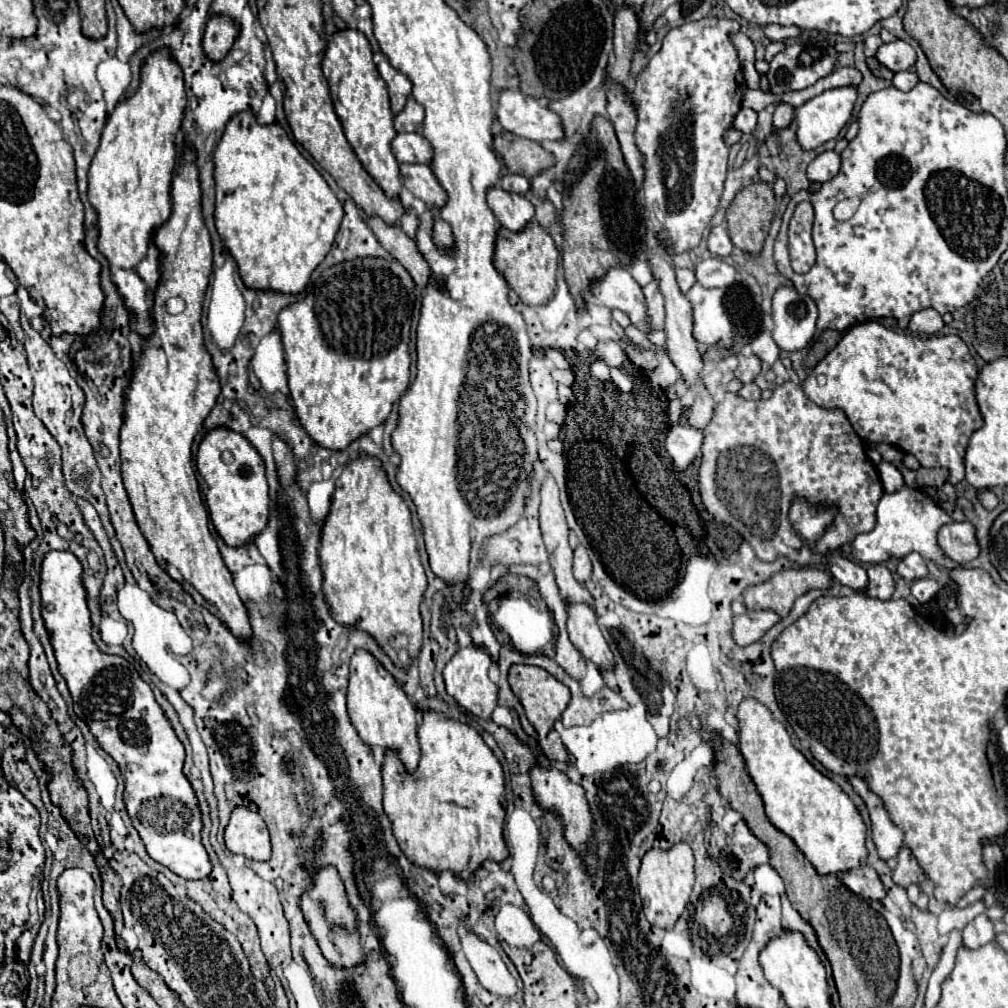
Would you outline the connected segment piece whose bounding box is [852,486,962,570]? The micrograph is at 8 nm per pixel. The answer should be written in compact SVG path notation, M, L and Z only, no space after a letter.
M904 486L896 494L884 494L880 504L878 504L878 518L876 526L870 532L858 534L852 542L852 554L860 562L866 564L880 564L890 558L904 558L910 552L922 554L926 560L936 562L938 566L952 570L952 568L962 568L962 564L956 564L952 558L948 558L942 548L938 546L938 530L944 524L950 524L952 518L936 504L932 502L926 494L920 490Z

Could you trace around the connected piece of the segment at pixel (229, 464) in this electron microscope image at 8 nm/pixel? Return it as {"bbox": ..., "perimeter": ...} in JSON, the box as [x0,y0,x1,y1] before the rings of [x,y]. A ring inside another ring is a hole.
{"bbox":[196,426,270,548],"perimeter":[[[216,426],[206,432],[198,446],[196,468],[206,482],[204,496],[216,532],[228,546],[234,548],[250,542],[266,526],[270,512],[266,466],[258,450],[246,440],[244,434]],[[226,452],[230,452],[230,460],[224,460]]]}

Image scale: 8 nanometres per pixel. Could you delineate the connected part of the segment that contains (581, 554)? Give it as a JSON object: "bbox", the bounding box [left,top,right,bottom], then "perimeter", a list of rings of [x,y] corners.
{"bbox":[574,544,592,584],"perimeter":[[[578,544],[574,550],[574,578],[584,584],[586,580],[590,580],[590,576],[592,576],[592,564],[588,560],[586,548]]]}

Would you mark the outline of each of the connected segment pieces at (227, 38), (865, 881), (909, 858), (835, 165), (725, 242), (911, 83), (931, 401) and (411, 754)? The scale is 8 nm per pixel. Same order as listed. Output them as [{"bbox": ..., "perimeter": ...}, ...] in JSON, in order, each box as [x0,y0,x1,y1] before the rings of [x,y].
[{"bbox":[202,16,238,60],"perimeter":[[[210,16],[202,38],[202,48],[210,60],[222,60],[238,34],[238,26],[226,16]]]},{"bbox":[842,864,886,900],"perimeter":[[[862,864],[862,866],[842,874],[842,880],[852,892],[856,892],[858,896],[862,896],[866,900],[884,900],[884,896],[886,896],[880,876],[868,864]]]},{"bbox":[892,846,924,886],"perimeter":[[[902,846],[898,852],[898,864],[892,872],[892,880],[900,886],[910,886],[910,884],[920,884],[924,880],[924,870],[920,868],[918,860],[912,856],[908,846]]]},{"bbox":[808,150,840,182],"perimeter":[[[826,150],[820,156],[816,156],[808,166],[808,180],[810,182],[826,182],[832,180],[840,170],[840,154],[834,150]]]},{"bbox":[708,226,734,256],"perimeter":[[[716,226],[712,228],[710,236],[708,236],[708,250],[716,256],[730,256],[734,246],[732,246],[732,240],[728,236],[728,230],[726,226]]]},{"bbox":[892,70,920,92],"perimeter":[[[914,70],[898,72],[898,74],[894,74],[894,80],[892,80],[892,84],[894,84],[898,90],[902,90],[902,92],[912,90],[918,82],[920,82],[920,80],[918,80],[918,74],[916,74]]]},{"bbox":[802,322,984,484],"perimeter":[[[862,322],[852,326],[836,348],[818,362],[802,384],[802,390],[818,406],[844,410],[862,440],[892,444],[902,452],[914,454],[916,460],[926,468],[948,468],[950,484],[958,484],[964,480],[964,454],[968,440],[972,432],[984,424],[984,420],[980,420],[980,408],[976,408],[976,376],[976,360],[972,358],[964,340],[956,334],[898,334],[878,322]]]},{"bbox":[348,650,420,772],"perimeter":[[[356,650],[350,662],[348,714],[360,738],[370,748],[382,746],[384,750],[394,750],[408,772],[412,772],[418,766],[420,746],[416,736],[416,708],[404,692],[402,684],[368,650]]]}]

